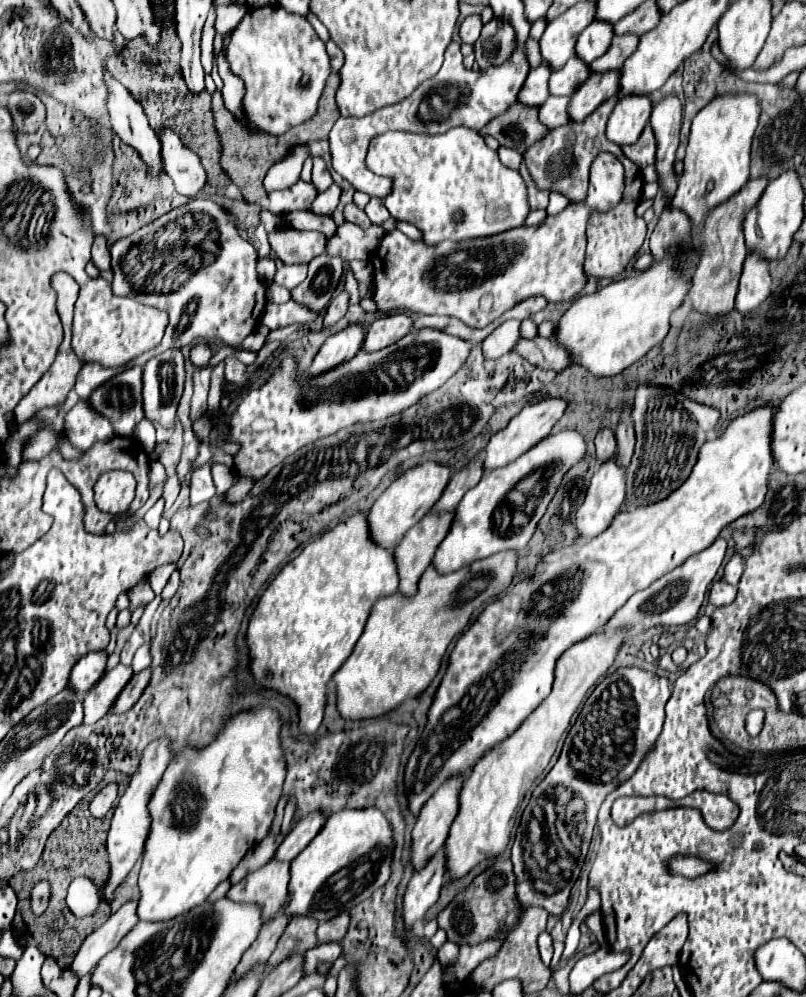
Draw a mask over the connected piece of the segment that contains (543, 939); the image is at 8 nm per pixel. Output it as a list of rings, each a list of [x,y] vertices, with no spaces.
[[[548,931],[540,933],[538,947],[540,947],[540,957],[542,957],[544,965],[550,965],[550,959],[552,959],[552,935]]]

